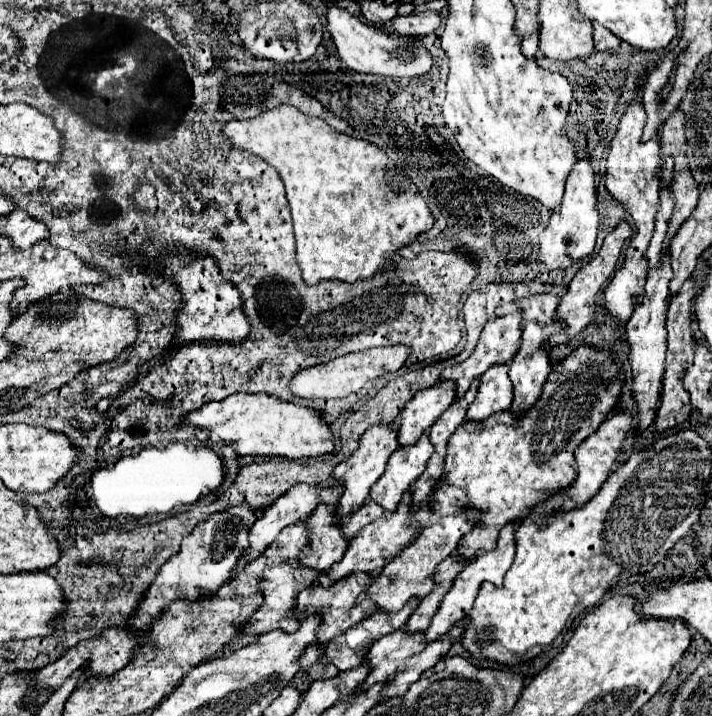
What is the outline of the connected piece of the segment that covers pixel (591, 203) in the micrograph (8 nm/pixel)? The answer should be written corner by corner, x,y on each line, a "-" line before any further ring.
584,156
576,162
572,168
568,180
564,198
558,212
552,212
548,228
540,234
540,254
538,258
548,266
548,270
554,268
568,268
576,260
586,258
594,252
596,246
596,234
598,234
598,208
596,208
596,174
590,166
590,158

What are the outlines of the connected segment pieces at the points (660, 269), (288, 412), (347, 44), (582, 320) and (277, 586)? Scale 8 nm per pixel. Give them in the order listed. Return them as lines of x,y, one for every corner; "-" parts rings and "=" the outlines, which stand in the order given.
662,182
660,188
660,208
656,214
656,230
650,240
650,246
646,250
646,260
648,260
648,276
646,276
646,286
644,286
644,296
642,302
636,302
636,310
632,312
628,324
626,324
626,336
630,342
630,364
632,364
632,374
634,374
634,400
636,400
636,410
640,412
638,420
638,430
646,430
654,422
656,414
656,402
660,396
660,380
664,374
664,356
666,356
666,344
668,344
668,332
666,332
666,314
668,314
668,284
672,278
672,266
670,266
670,252
664,252
664,238
668,232
668,222
672,216
672,186
=
236,392
220,402
206,402
182,416
182,424
202,428
214,444
236,446
240,456
280,456
288,460
318,458
334,450
334,436
314,408
282,402
268,394
=
324,2
324,6
326,6
326,28
346,68
356,72
368,72
368,74
380,74
380,76
404,76
404,78
420,76
430,70
432,58
418,38
408,40
404,36
386,34
374,26
362,24
354,14
350,14
344,8
338,8
332,2
=
620,222
620,224
612,230
612,234
608,234
608,236
604,238
604,244
602,244
600,252
598,252
594,258
590,258
590,260
576,272
576,276
572,278
572,282
568,284
568,292
560,298
560,304
558,304
556,316
554,316
554,318
558,318
558,320
564,322
568,336
580,334
580,332
588,326
588,322
592,320
592,314
594,314
594,308
596,308
596,298
598,298
598,294
602,292
604,284
610,280
610,276
612,276
612,272
614,272
614,268
616,268
616,264
618,264
618,258
620,258
620,254
622,254
622,246
624,246
626,240
630,240
630,236
632,236
632,228
630,228
626,222
=
298,558
282,562
274,568
266,568
260,576
260,588
262,588
262,594
264,594
264,604
250,618
250,622
244,626
246,632
262,634
262,632
270,632
270,630
276,630
276,628
286,630
286,632
294,632
302,624
302,620
296,618
296,614
292,614
292,610
296,610
296,594
302,588
308,588
316,578
318,578
318,574
314,570
304,570
300,566

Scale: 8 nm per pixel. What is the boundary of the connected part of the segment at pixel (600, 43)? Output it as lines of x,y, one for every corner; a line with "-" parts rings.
594,26
594,48
596,50
608,50
612,46
620,46
620,40
604,26

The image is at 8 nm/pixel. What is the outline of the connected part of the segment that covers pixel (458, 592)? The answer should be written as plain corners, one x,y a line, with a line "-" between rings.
514,524
504,526
504,530
500,532
496,550
492,550
492,552
488,552
488,554
478,554
476,560
474,560
472,564
468,564
468,566
458,574
458,578
454,580
454,586
452,586
450,592
444,596
444,600
442,600
442,604
440,604
440,610
436,612
432,624
430,624
428,630
426,630
426,640
432,642
432,640
440,638
440,636
446,634
458,620
462,620
462,618
470,612
470,608
472,608
472,604
474,604
474,598
476,598
478,588
480,588
482,582
488,580
488,582
494,582
496,586
502,586
502,578
504,578
504,574
508,572
508,568
512,566
512,562
514,562

